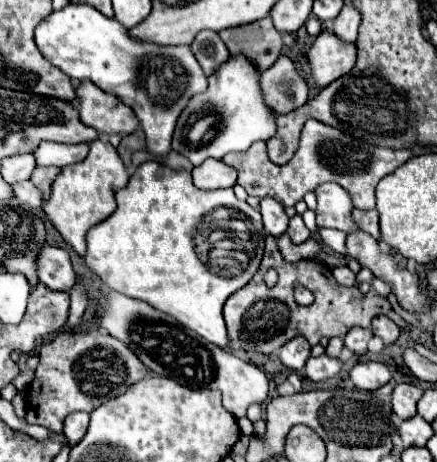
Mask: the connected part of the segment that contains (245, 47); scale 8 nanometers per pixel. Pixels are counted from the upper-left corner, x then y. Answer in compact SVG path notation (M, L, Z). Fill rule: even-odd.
M271 16L245 26L221 30L219 36L227 44L231 54L245 54L253 64L259 66L259 70L267 70L269 66L273 66L283 48L281 34L275 30Z

